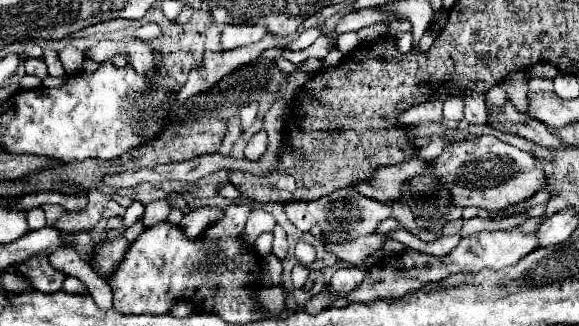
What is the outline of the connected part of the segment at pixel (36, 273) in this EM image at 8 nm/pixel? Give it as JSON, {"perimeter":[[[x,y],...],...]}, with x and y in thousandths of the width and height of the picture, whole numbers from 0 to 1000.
{"perimeter":[[[57,785],[50,791],[47,804],[33,810],[29,816],[29,834],[47,847],[57,871],[60,890],[71,890],[71,896],[95,896],[95,890],[105,890],[105,871],[109,871],[109,853],[112,840],[95,828],[81,785]]]}

